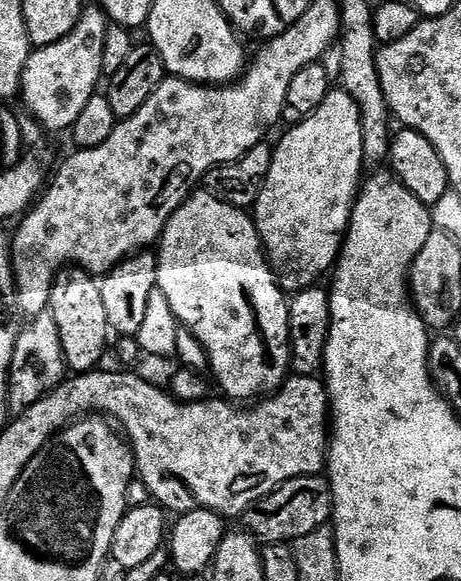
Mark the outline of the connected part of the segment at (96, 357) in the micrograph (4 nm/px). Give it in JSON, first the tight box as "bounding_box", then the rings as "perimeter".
{"bounding_box":[49,269,109,375],"perimeter":[[[60,269],[51,285],[49,312],[53,323],[57,323],[57,335],[61,335],[61,351],[66,368],[75,375],[98,370],[103,352],[106,349],[108,352],[109,349],[109,330],[105,319],[105,305],[101,303],[99,281],[89,275],[86,269]]]}

